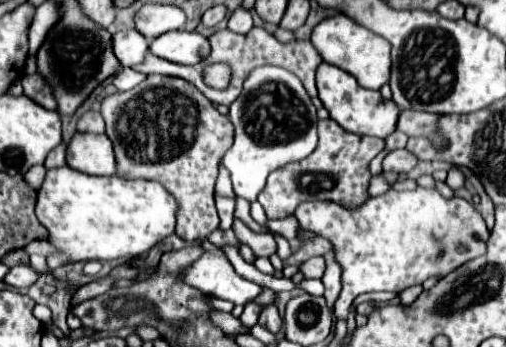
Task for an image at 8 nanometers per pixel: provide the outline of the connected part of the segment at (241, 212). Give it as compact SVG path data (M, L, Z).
M235 198L235 211L234 216L243 221L251 230L257 233L266 233L267 229L259 225L250 214L250 203L244 198Z

